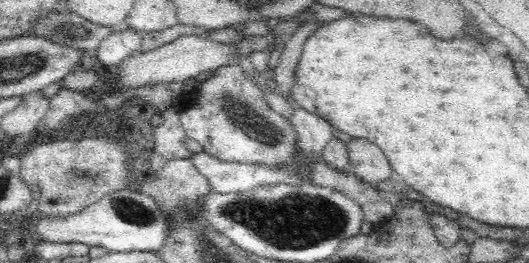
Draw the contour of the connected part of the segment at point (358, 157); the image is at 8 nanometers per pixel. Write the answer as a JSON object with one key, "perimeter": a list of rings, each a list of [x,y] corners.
{"perimeter":[[[350,139],[346,144],[351,165],[350,171],[362,178],[364,182],[376,186],[379,182],[390,179],[392,167],[380,147],[364,139]]]}

